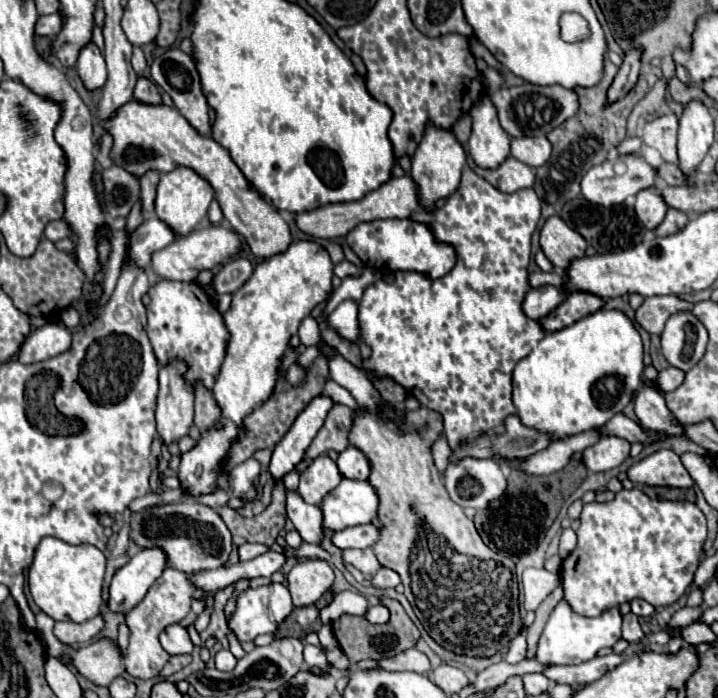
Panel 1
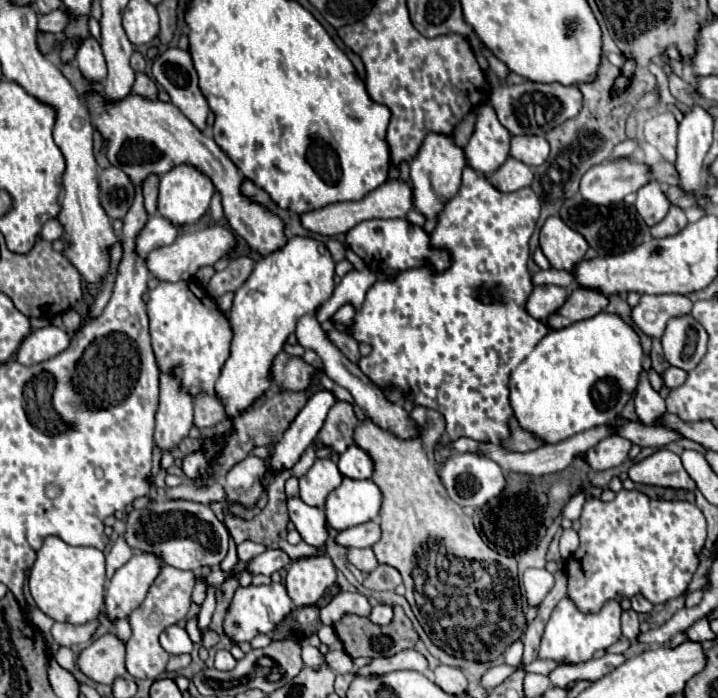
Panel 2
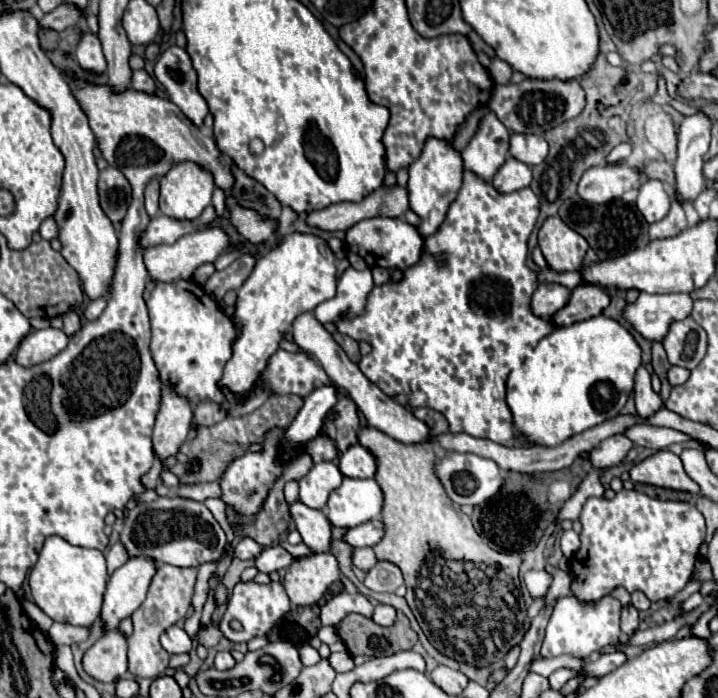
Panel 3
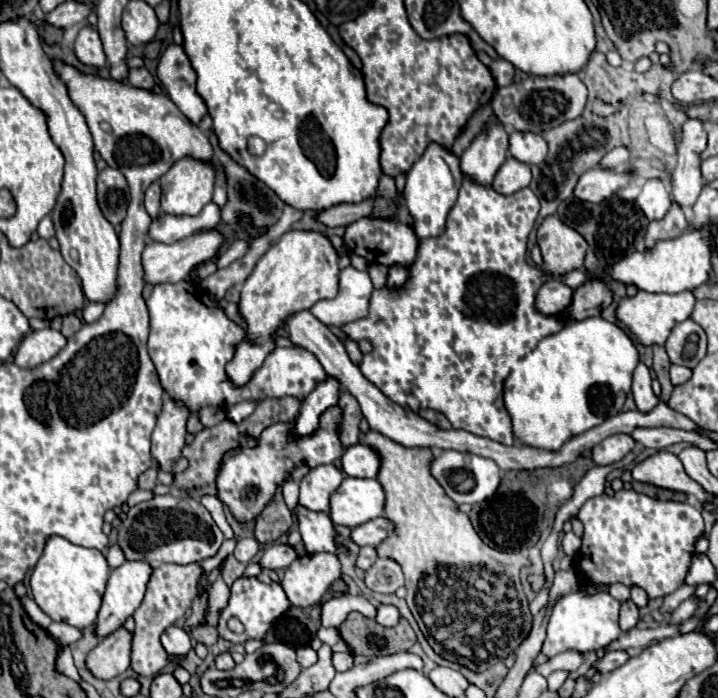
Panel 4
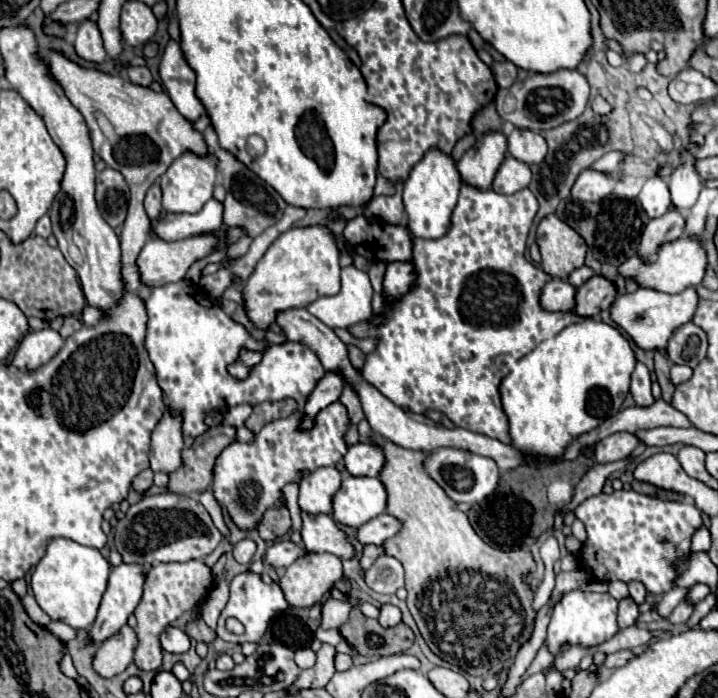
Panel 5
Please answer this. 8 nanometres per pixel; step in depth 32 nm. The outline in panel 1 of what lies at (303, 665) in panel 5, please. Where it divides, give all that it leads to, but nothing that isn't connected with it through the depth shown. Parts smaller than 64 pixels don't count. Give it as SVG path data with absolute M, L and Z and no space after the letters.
M304 644L304 662L308 666L318 666L318 668L326 668L328 666L324 650L320 646L312 646L312 644Z

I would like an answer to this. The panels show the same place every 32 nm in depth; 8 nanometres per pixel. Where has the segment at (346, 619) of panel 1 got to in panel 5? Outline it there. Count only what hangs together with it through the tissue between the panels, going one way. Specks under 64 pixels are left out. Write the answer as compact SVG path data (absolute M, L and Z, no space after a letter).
M352 608L348 622L340 628L340 634L362 656L392 656L408 650L414 642L410 628L398 624L396 628L384 628L378 620L366 618L358 608Z

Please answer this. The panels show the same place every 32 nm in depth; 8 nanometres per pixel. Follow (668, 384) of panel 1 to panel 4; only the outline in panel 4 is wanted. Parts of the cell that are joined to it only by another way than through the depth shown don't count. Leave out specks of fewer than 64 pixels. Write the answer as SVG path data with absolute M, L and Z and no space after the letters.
M672 366L672 368L670 368L670 380L672 380L674 386L684 384L690 376L692 376L692 370L686 368L686 366Z

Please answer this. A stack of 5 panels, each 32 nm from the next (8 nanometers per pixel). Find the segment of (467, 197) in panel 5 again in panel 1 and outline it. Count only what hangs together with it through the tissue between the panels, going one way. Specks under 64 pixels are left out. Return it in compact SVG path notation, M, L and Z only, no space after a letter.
M464 168L460 188L438 212L420 210L412 218L432 224L436 242L452 244L456 264L436 280L420 272L396 272L392 282L376 280L366 288L358 320L360 340L372 348L372 356L362 360L362 370L374 372L376 378L392 378L422 406L440 412L450 448L462 438L502 434L506 416L516 412L512 404L512 370L546 336L542 324L524 316L522 310L524 296L530 290L530 238L540 218L540 200L532 188L504 194L474 170Z

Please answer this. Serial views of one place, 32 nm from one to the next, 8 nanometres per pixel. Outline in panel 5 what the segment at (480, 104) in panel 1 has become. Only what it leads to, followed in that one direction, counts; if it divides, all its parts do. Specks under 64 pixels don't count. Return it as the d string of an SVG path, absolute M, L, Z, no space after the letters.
M502 132L484 134L458 162L462 182L472 184L472 188L490 188L504 156L506 136Z

